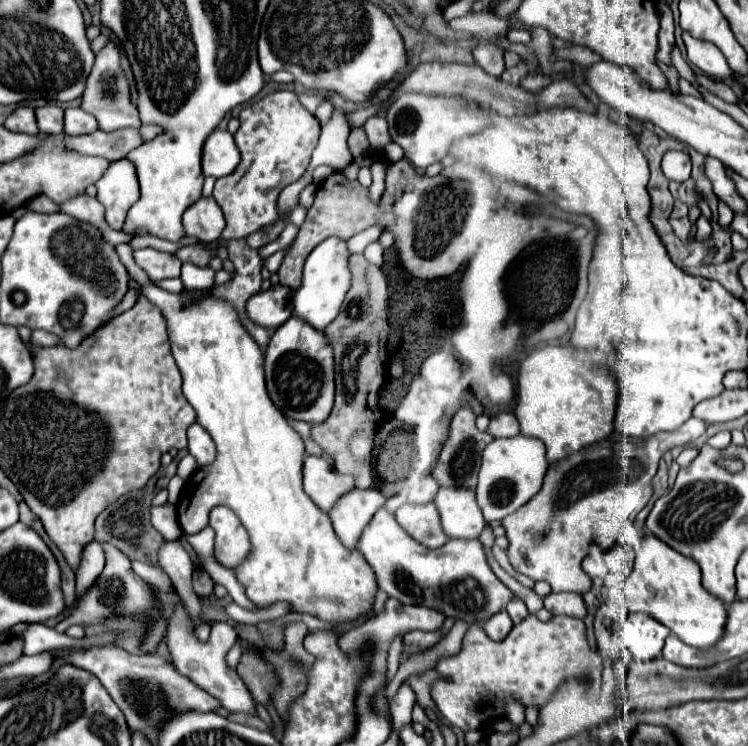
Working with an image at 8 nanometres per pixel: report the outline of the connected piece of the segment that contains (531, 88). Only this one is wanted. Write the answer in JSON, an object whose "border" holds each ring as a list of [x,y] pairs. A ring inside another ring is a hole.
{"border":[[[530,74],[520,82],[520,86],[528,92],[540,92],[544,88],[544,84],[548,84],[548,78],[544,78],[542,74]]]}

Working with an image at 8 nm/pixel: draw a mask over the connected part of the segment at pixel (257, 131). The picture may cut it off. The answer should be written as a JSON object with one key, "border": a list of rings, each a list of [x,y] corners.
{"border":[[[278,90],[264,96],[262,100],[244,108],[238,118],[240,128],[234,138],[242,152],[242,162],[232,174],[216,180],[212,194],[216,202],[220,202],[220,208],[226,216],[222,240],[246,238],[262,226],[277,221],[278,192],[304,174],[320,136],[320,124],[314,120],[314,114],[310,114],[300,104],[298,96],[288,90]]]}

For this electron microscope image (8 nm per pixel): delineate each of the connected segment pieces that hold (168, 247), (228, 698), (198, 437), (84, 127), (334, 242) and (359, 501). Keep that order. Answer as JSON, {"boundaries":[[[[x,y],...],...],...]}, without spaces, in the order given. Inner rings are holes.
{"boundaries":[[[[134,236],[128,244],[138,250],[138,248],[154,248],[154,250],[160,250],[160,252],[169,252],[172,254],[174,250],[186,246],[186,244],[192,244],[192,242],[198,242],[196,238],[183,238],[180,242],[166,242],[166,240],[160,240],[160,238],[154,238],[154,236]]],[[[182,606],[176,608],[172,622],[168,626],[168,648],[174,660],[174,666],[178,672],[182,672],[184,676],[188,676],[194,684],[198,684],[202,690],[206,690],[210,696],[214,696],[228,712],[244,712],[244,714],[254,714],[254,702],[252,696],[248,692],[248,688],[244,686],[242,678],[230,670],[226,666],[226,652],[232,648],[238,638],[238,634],[228,623],[216,622],[211,628],[210,640],[206,644],[202,644],[196,636],[194,636],[194,626],[186,616],[186,610]]],[[[194,422],[188,428],[188,450],[198,460],[200,466],[210,464],[216,456],[216,446],[214,446],[210,434],[198,422]]],[[[68,108],[66,110],[66,122],[64,122],[64,132],[68,136],[84,136],[88,132],[96,132],[98,124],[96,118],[86,114],[82,108]]],[[[326,238],[306,258],[302,286],[294,290],[290,296],[292,316],[306,320],[314,330],[324,330],[336,318],[348,288],[350,288],[350,270],[348,270],[346,242],[340,238]]],[[[358,488],[350,490],[338,500],[338,504],[330,512],[330,518],[336,524],[336,534],[346,548],[356,550],[354,544],[358,544],[362,528],[370,524],[370,518],[374,518],[374,512],[384,502],[386,498],[378,490],[358,490]]]]}

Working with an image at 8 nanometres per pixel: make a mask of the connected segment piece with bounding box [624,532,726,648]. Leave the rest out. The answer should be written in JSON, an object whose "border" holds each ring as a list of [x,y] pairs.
{"border":[[[650,532],[640,538],[632,572],[624,582],[624,596],[632,612],[650,614],[694,648],[712,648],[722,638],[726,622],[724,602],[706,592],[700,580],[700,568],[694,560],[674,552],[674,548]]]}

